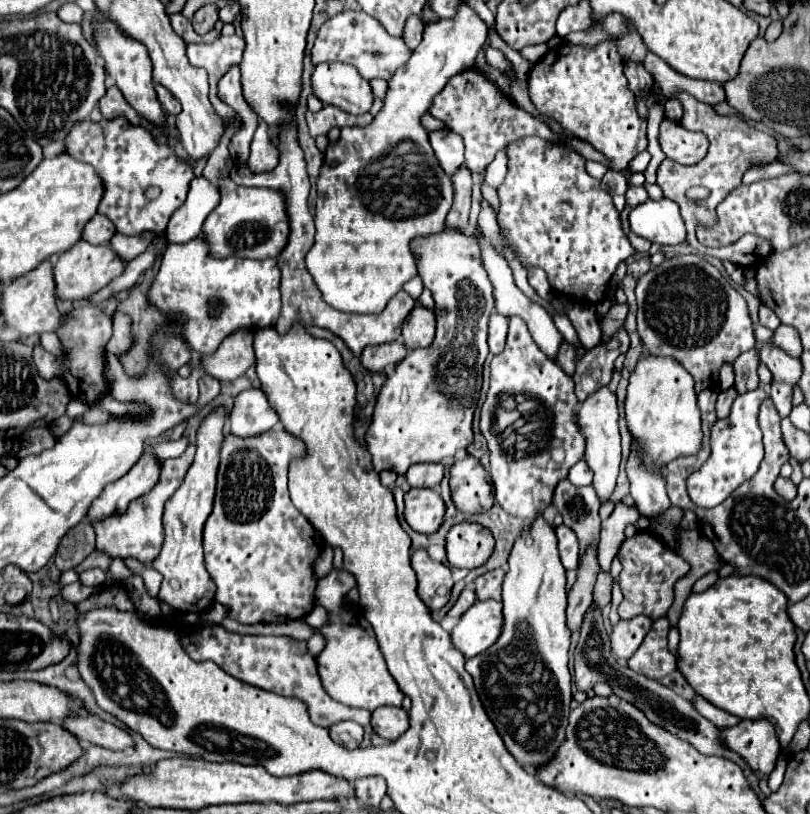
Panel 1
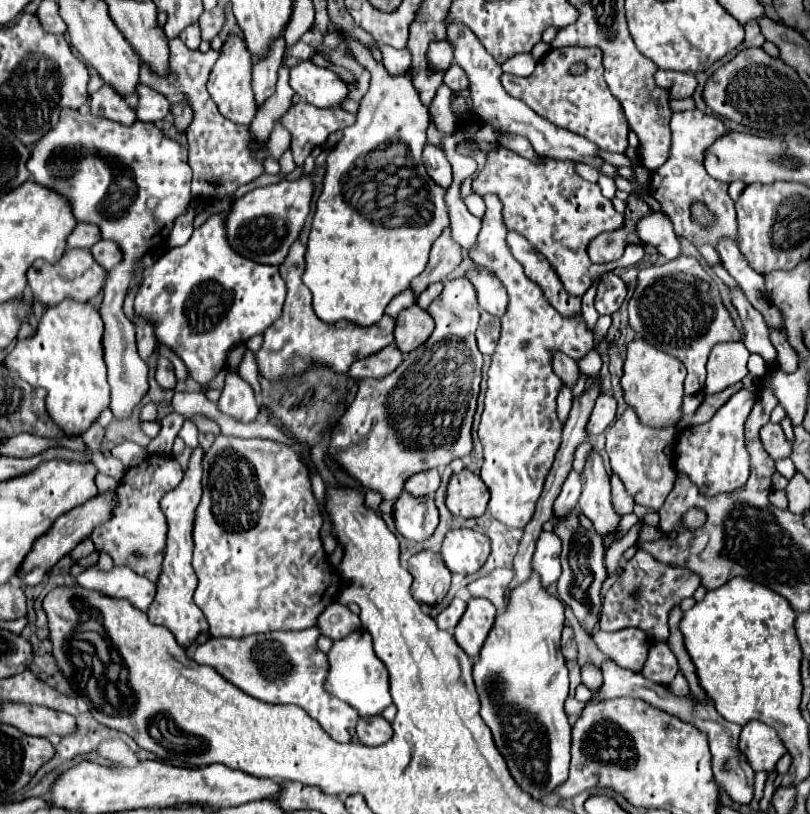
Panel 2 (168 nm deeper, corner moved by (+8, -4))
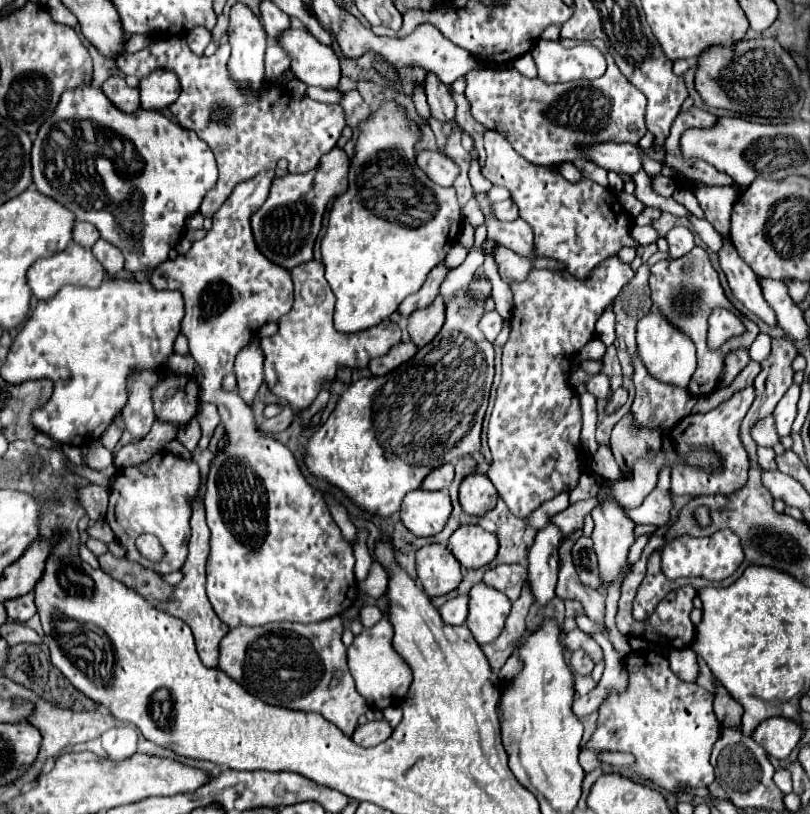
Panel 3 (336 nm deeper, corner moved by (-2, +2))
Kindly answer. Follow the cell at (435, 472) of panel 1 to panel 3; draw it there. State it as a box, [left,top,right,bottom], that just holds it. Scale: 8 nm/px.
[423,463,455,491]

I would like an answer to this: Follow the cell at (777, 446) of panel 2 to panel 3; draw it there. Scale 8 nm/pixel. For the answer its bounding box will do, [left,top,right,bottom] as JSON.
[753,417,779,447]

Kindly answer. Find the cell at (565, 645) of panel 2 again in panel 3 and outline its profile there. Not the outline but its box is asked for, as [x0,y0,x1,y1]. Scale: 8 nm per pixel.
[571,649,595,675]

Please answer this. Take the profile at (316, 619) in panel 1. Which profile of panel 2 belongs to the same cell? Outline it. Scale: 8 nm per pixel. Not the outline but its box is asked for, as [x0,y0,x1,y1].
[317,603,361,639]

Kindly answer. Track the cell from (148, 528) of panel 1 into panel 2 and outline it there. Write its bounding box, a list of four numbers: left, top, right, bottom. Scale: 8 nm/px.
[91,455,183,581]

